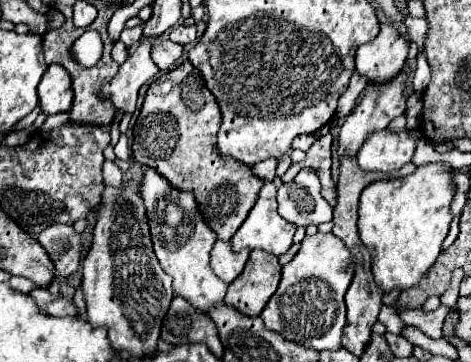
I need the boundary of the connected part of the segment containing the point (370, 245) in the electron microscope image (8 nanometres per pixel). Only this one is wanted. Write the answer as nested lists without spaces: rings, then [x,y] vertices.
[[[427,163],[415,169],[415,173],[403,177],[403,179],[379,179],[367,185],[367,189],[361,193],[359,199],[359,235],[363,245],[371,253],[371,271],[375,277],[377,287],[383,293],[391,291],[407,291],[427,275],[427,271],[433,267],[437,257],[441,255],[443,241],[449,233],[451,213],[449,205],[453,199],[453,181],[449,177],[451,167],[445,163]]]

